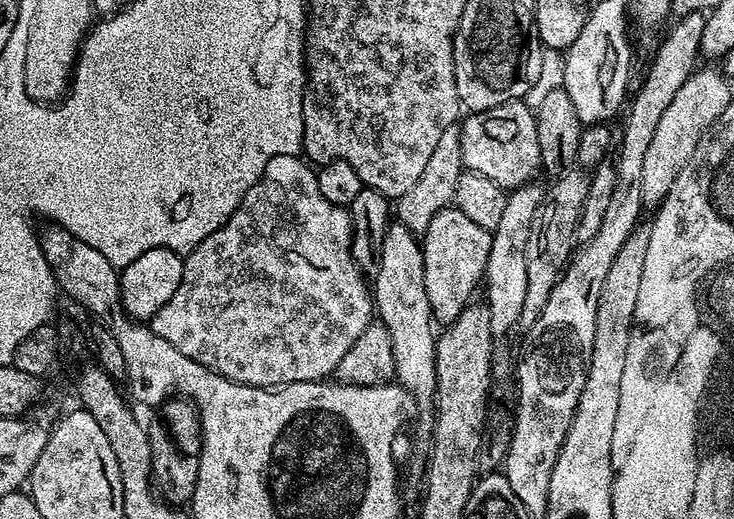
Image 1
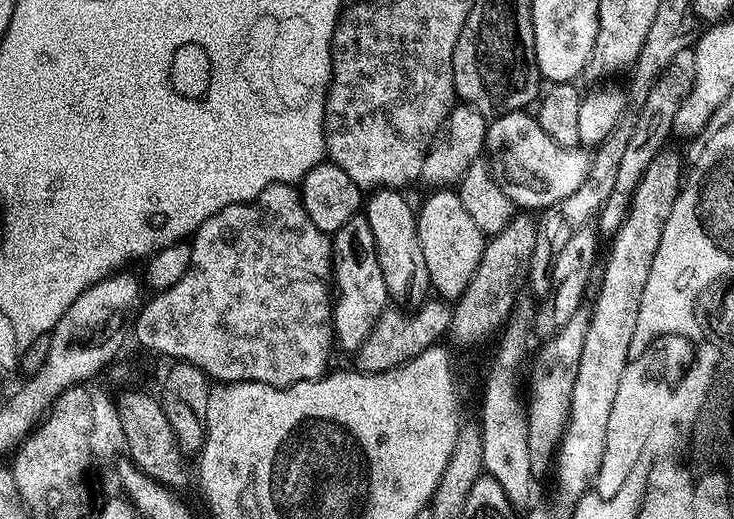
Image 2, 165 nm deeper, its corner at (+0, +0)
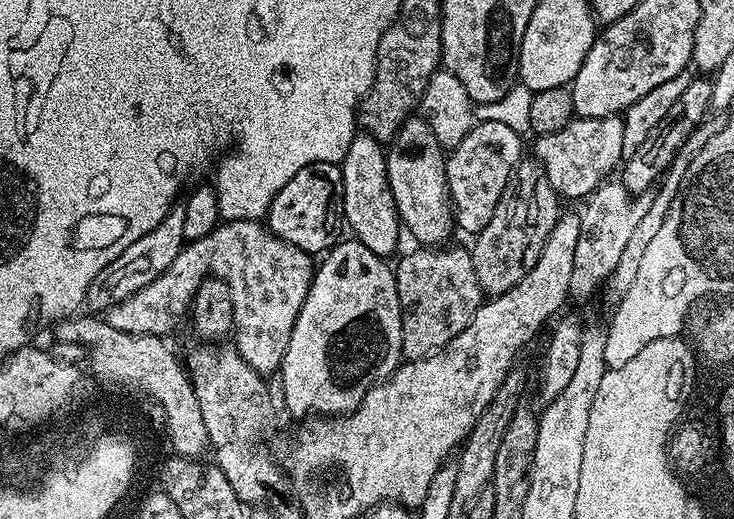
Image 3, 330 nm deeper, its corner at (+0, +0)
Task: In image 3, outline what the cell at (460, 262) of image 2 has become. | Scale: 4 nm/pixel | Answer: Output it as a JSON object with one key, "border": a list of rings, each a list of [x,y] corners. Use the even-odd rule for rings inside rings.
{"border":[[[413,114],[396,132],[395,140],[387,149],[388,181],[394,194],[401,225],[420,246],[440,246],[454,232],[454,209],[448,194],[448,166],[446,150],[434,138],[423,115]]]}

